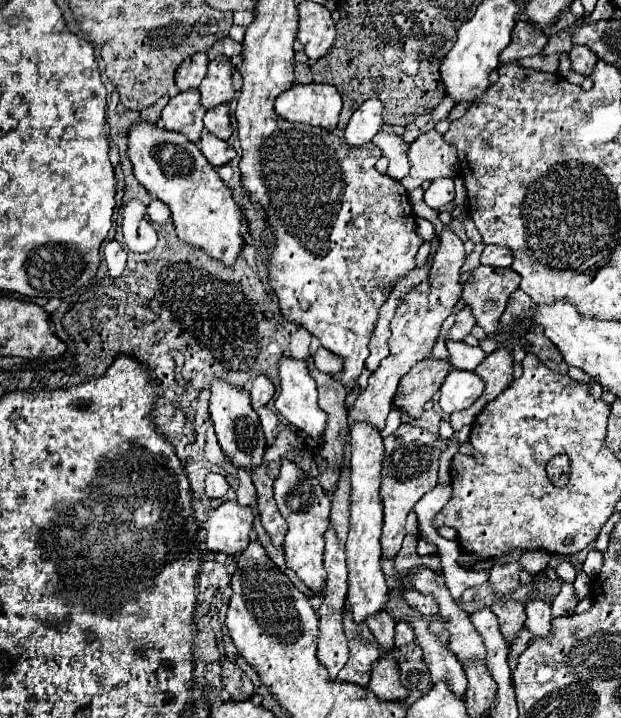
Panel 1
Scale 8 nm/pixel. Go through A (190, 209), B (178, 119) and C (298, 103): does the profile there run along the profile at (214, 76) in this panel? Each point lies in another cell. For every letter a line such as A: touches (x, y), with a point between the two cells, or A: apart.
A: apart
B: touches (200, 100)
C: apart

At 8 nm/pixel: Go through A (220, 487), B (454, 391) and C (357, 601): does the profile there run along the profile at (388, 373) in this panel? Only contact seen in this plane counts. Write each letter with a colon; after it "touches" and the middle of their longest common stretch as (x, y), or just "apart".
A: apart
B: apart
C: touches (368, 423)

